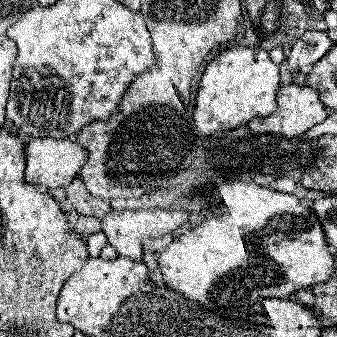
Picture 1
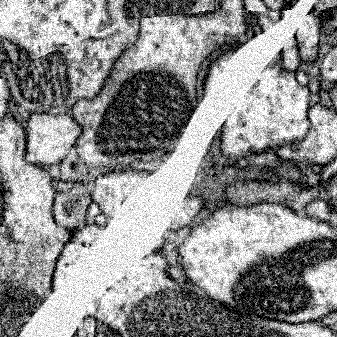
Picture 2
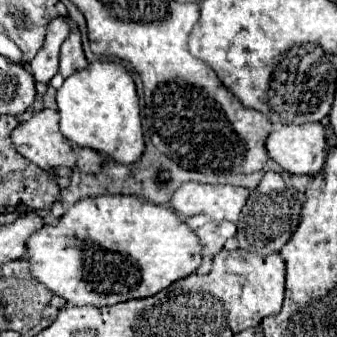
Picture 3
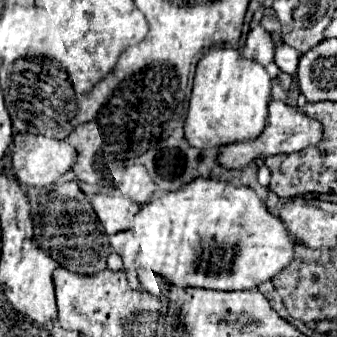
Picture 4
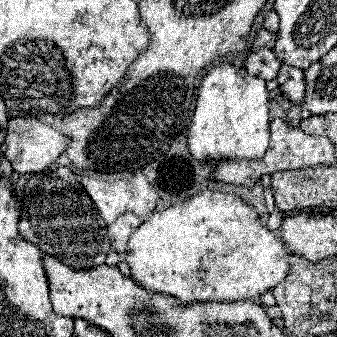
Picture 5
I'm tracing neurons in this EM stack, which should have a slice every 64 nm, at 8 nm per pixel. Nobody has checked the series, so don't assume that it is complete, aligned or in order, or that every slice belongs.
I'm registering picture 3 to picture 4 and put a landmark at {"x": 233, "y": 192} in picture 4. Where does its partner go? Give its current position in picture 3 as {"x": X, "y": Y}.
{"x": 98, "y": 205}

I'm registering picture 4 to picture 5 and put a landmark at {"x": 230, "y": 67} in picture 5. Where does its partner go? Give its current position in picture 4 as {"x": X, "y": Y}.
{"x": 225, "y": 54}

